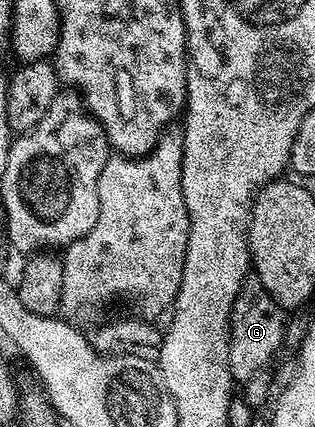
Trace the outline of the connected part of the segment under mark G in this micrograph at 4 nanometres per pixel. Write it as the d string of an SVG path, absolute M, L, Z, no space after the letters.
M251 274L244 280L241 290L231 307L231 349L229 350L229 366L232 381L248 380L253 374L264 371L267 363L284 347L283 330L285 312L279 303L265 290L258 276Z

